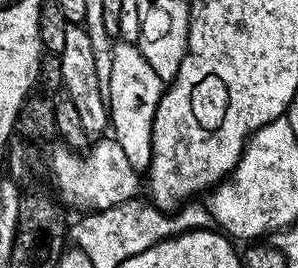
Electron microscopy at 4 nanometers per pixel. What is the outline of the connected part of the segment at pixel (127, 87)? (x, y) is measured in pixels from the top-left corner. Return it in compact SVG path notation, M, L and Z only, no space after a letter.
M116 43L111 52L113 67L110 69L109 84L105 88L105 100L109 105L109 128L113 139L121 146L121 150L125 150L129 166L147 170L151 167L151 135L155 111L159 99L163 97L165 82L157 74L157 70L149 66L138 43Z

